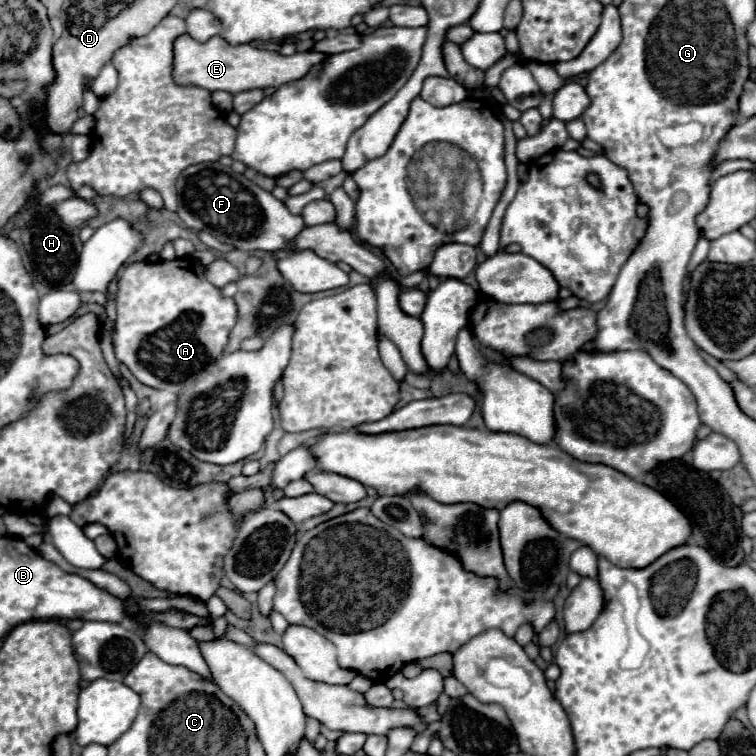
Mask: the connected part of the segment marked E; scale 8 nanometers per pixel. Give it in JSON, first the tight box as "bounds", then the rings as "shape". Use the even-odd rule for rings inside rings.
{"bounds":[173,34,325,94],"shape":[[[187,34],[175,38],[173,52],[175,52],[175,68],[173,68],[175,84],[197,86],[209,92],[223,90],[229,94],[237,94],[251,88],[269,88],[269,86],[279,88],[289,80],[303,78],[311,66],[319,64],[325,58],[325,54],[319,52],[297,52],[293,56],[281,56],[277,52],[261,50],[251,44],[233,46],[227,44],[221,36],[213,36],[211,40],[207,40],[207,44],[199,44],[197,40],[191,40],[191,36]]]}

